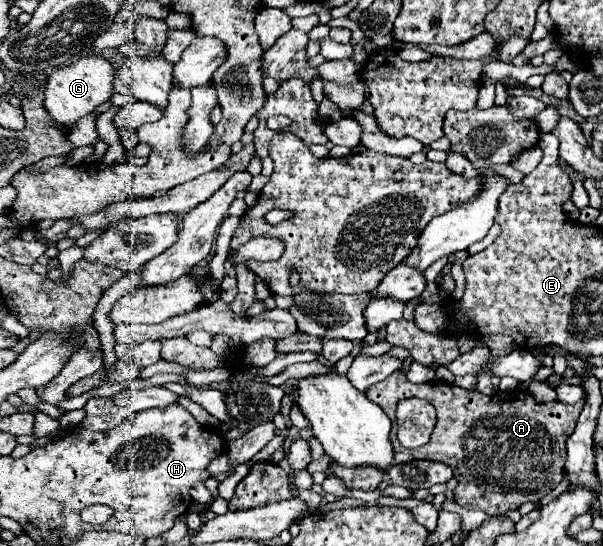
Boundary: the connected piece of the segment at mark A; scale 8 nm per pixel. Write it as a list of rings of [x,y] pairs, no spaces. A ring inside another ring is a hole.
[[[394,372],[386,380],[370,386],[366,396],[390,416],[390,440],[396,452],[394,464],[420,458],[448,464],[458,480],[454,500],[462,508],[484,510],[490,516],[520,508],[524,502],[540,502],[542,496],[562,480],[566,440],[582,410],[582,402],[562,404],[556,400],[540,404],[522,390],[498,390],[492,396],[484,396],[476,390],[464,390],[442,380],[434,380],[432,384],[412,384],[402,372]],[[406,398],[426,398],[438,412],[430,442],[416,450],[404,448],[396,438],[396,408],[398,402]]]

